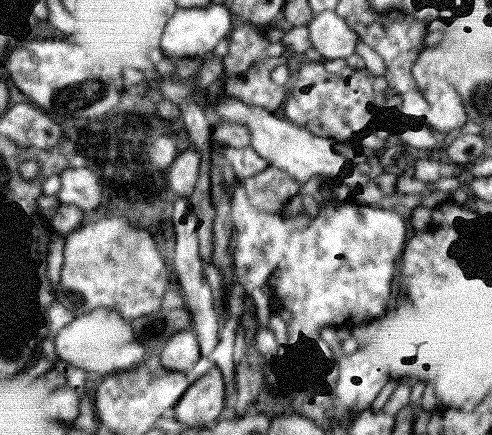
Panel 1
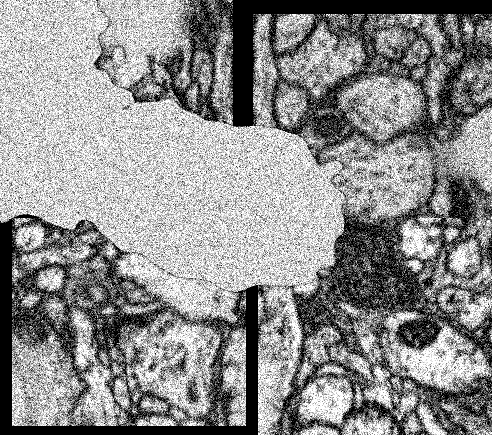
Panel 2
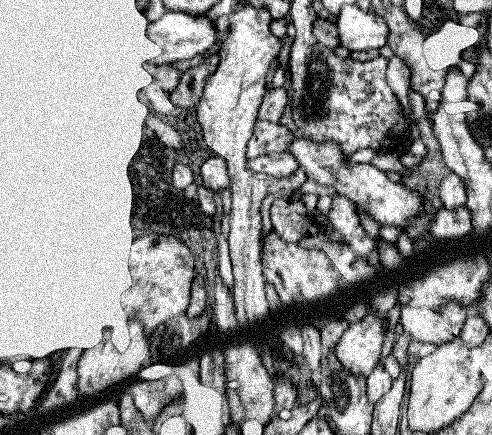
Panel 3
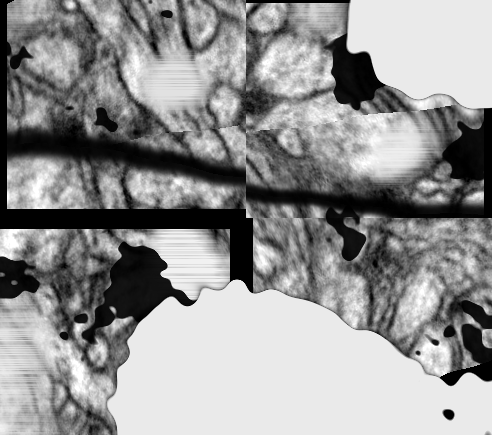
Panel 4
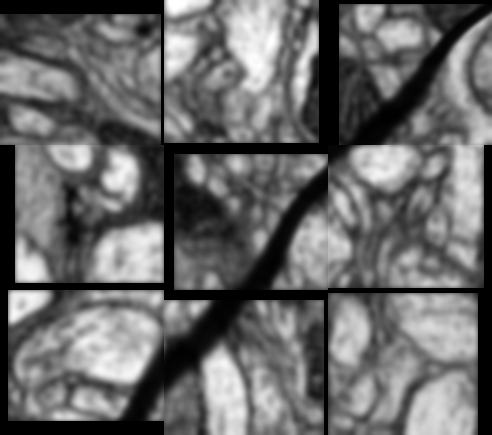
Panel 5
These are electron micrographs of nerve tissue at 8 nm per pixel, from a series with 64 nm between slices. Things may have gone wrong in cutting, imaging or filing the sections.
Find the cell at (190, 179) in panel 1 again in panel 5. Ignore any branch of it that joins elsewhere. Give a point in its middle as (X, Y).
(239, 160)

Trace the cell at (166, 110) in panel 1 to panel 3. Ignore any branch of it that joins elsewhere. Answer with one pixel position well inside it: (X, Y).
(190, 93)

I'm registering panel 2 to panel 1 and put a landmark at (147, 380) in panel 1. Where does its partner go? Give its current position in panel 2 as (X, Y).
(321, 72)

